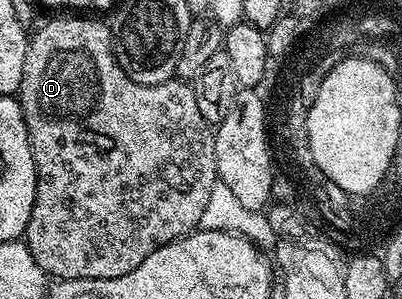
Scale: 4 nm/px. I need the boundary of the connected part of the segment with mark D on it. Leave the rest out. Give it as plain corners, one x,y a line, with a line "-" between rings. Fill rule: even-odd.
54,16
51,22
44,23
35,34
33,31
26,48
24,76
16,95
24,112
24,124
28,128
28,140
38,177
36,200
32,204
32,216
28,220
24,241
32,252
32,260
36,260
38,267
54,280
108,280
112,276
125,276
132,272
132,268
138,267
147,256
152,256
156,248
199,229
204,208
208,208
208,196
212,196
212,188
219,181
212,126
204,120
204,116
200,116
193,85
186,80
171,80
149,86
132,80
114,57
114,41
110,39
109,25
105,21
93,22
90,18
93,17

